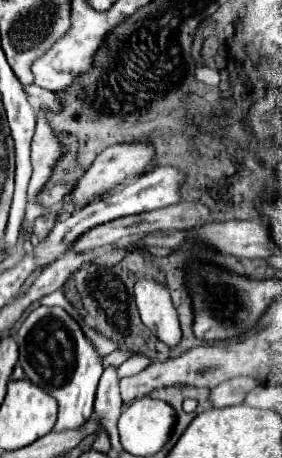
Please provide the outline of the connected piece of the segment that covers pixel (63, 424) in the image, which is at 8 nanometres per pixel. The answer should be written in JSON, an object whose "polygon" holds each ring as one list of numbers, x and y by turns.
{"polygon":[[38,306,22,322,16,334,20,350,20,366,30,382,44,388,58,402,58,420,54,430,72,430,78,428,94,414,94,396,96,386,102,376,102,356,94,344,84,336,78,322,62,308]]}

